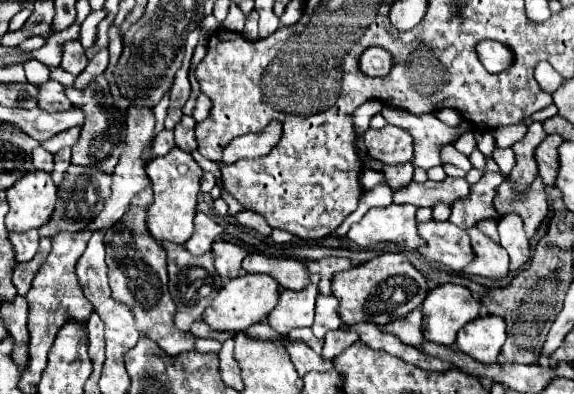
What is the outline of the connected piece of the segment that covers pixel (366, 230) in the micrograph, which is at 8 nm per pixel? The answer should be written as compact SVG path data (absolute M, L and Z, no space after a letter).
M395 203L385 209L369 209L359 223L351 225L347 237L361 247L375 243L395 243L407 251L415 251L425 245L417 231L415 213L417 207Z

